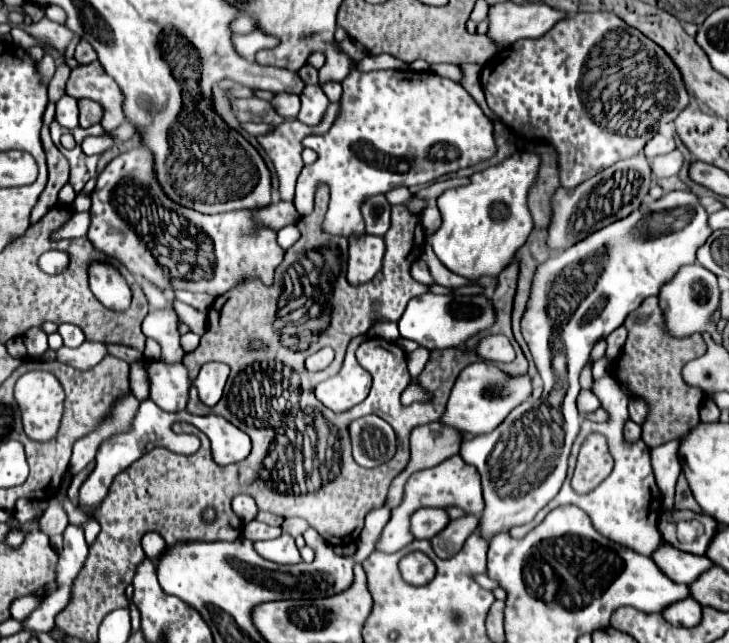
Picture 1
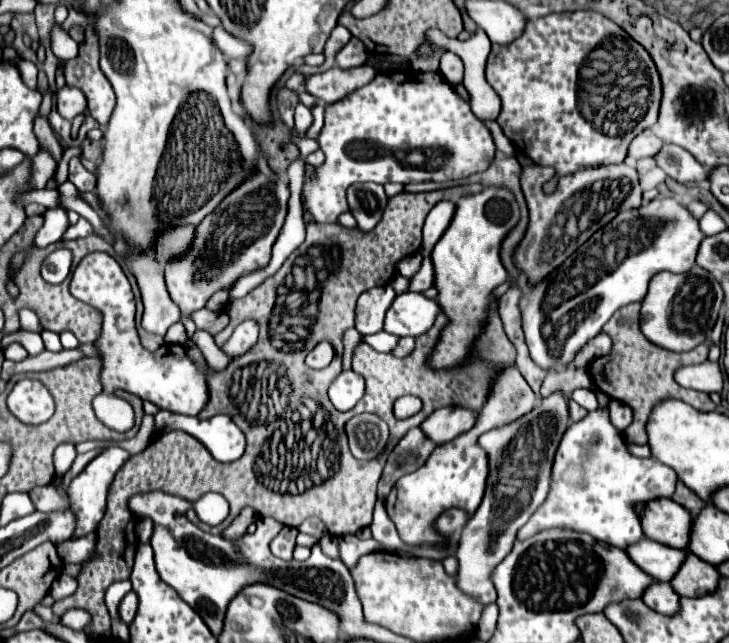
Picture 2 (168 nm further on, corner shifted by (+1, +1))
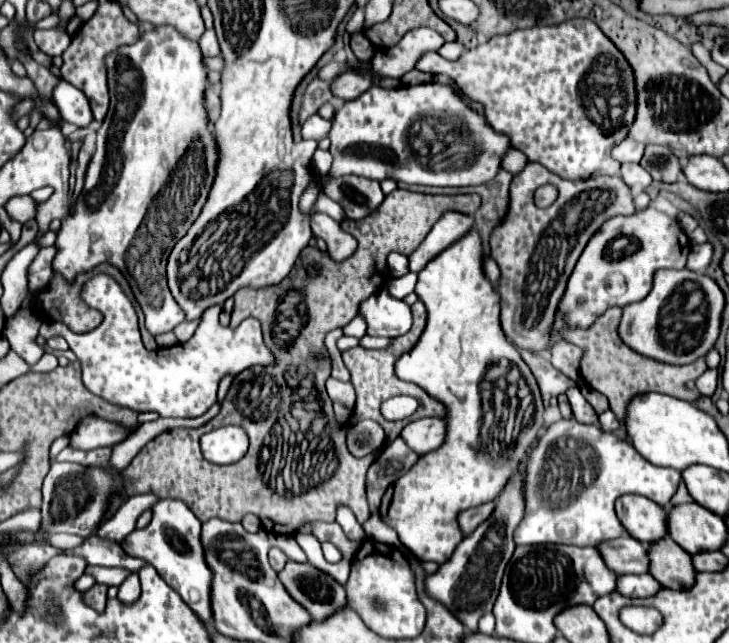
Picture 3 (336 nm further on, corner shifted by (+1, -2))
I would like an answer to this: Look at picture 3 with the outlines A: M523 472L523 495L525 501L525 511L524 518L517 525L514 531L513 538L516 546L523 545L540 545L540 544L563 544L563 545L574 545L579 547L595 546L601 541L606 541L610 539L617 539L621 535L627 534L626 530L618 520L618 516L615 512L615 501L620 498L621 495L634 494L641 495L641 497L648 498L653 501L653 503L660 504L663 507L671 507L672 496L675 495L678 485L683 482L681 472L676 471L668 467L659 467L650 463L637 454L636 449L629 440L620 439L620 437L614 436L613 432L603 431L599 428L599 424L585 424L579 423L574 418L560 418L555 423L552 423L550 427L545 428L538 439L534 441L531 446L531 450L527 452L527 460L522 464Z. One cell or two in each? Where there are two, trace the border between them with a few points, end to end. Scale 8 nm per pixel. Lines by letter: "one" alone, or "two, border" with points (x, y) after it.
A: one

